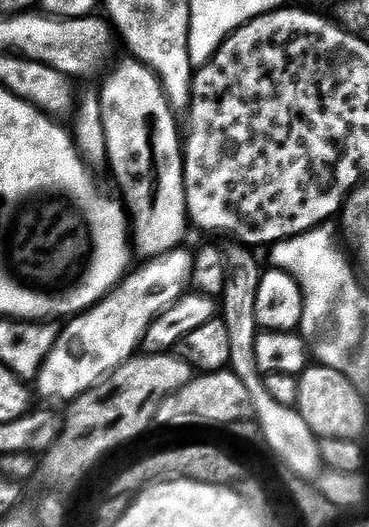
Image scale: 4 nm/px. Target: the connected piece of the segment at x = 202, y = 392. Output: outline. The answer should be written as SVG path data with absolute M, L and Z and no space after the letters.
M231 369L197 374L190 385L182 385L158 405L155 426L160 427L224 427L243 423L253 414L250 389Z

